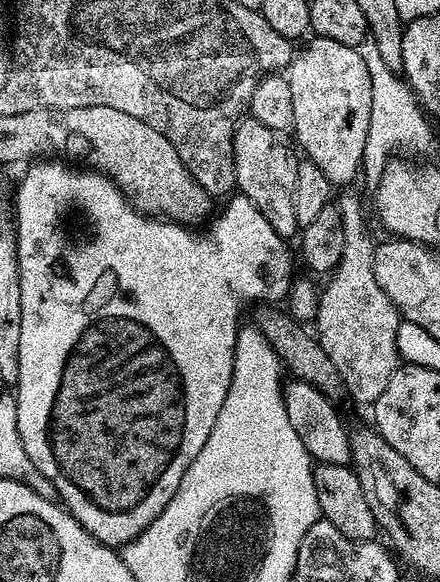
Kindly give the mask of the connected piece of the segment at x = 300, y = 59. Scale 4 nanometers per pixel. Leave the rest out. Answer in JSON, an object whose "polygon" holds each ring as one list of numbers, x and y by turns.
{"polygon":[[314,37,313,42,306,41,305,47,294,53,287,67,287,77,291,88,291,104,295,107,295,124,292,137,297,137,296,145,301,145,300,153,310,162,314,162,327,176,334,187,345,186,353,177,362,173,364,149,371,119,371,79,367,72,360,49,347,44,335,44,335,40]]}

